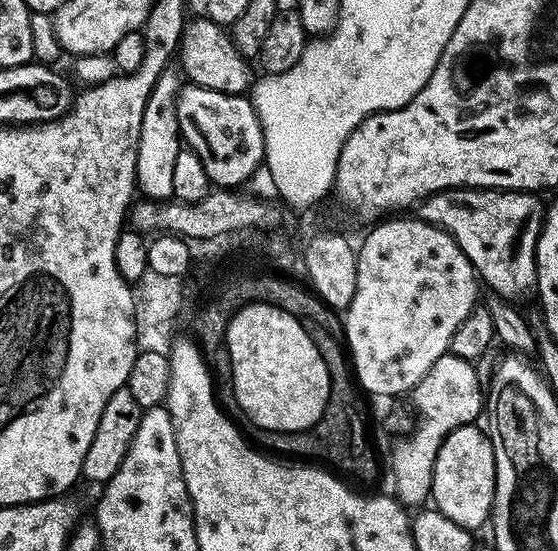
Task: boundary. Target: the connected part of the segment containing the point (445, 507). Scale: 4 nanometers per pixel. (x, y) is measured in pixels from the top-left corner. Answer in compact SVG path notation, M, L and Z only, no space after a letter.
M470 425L447 433L435 457L431 492L432 506L441 511L443 517L455 521L455 525L463 525L471 532L490 522L497 484L493 440L489 438L488 430L481 428L480 431L479 428Z

